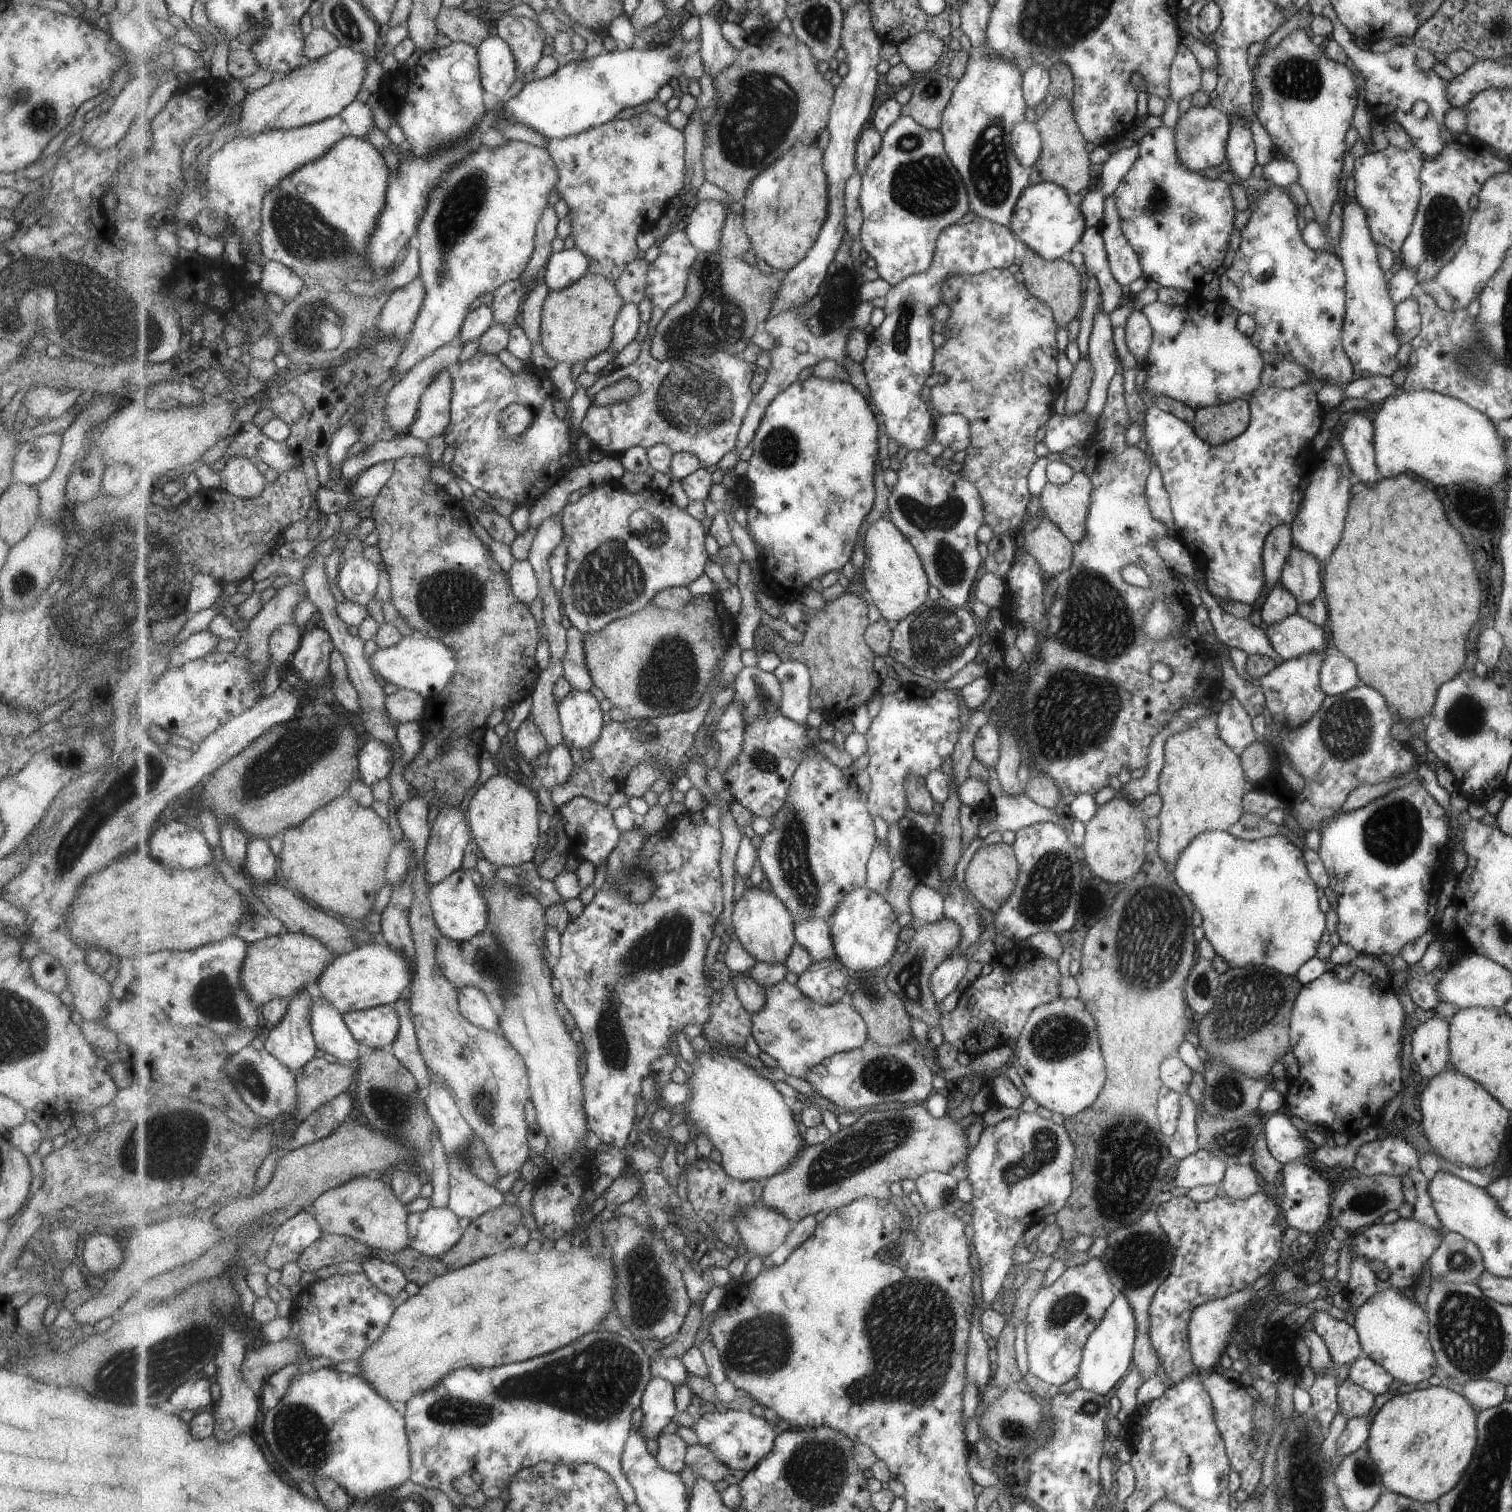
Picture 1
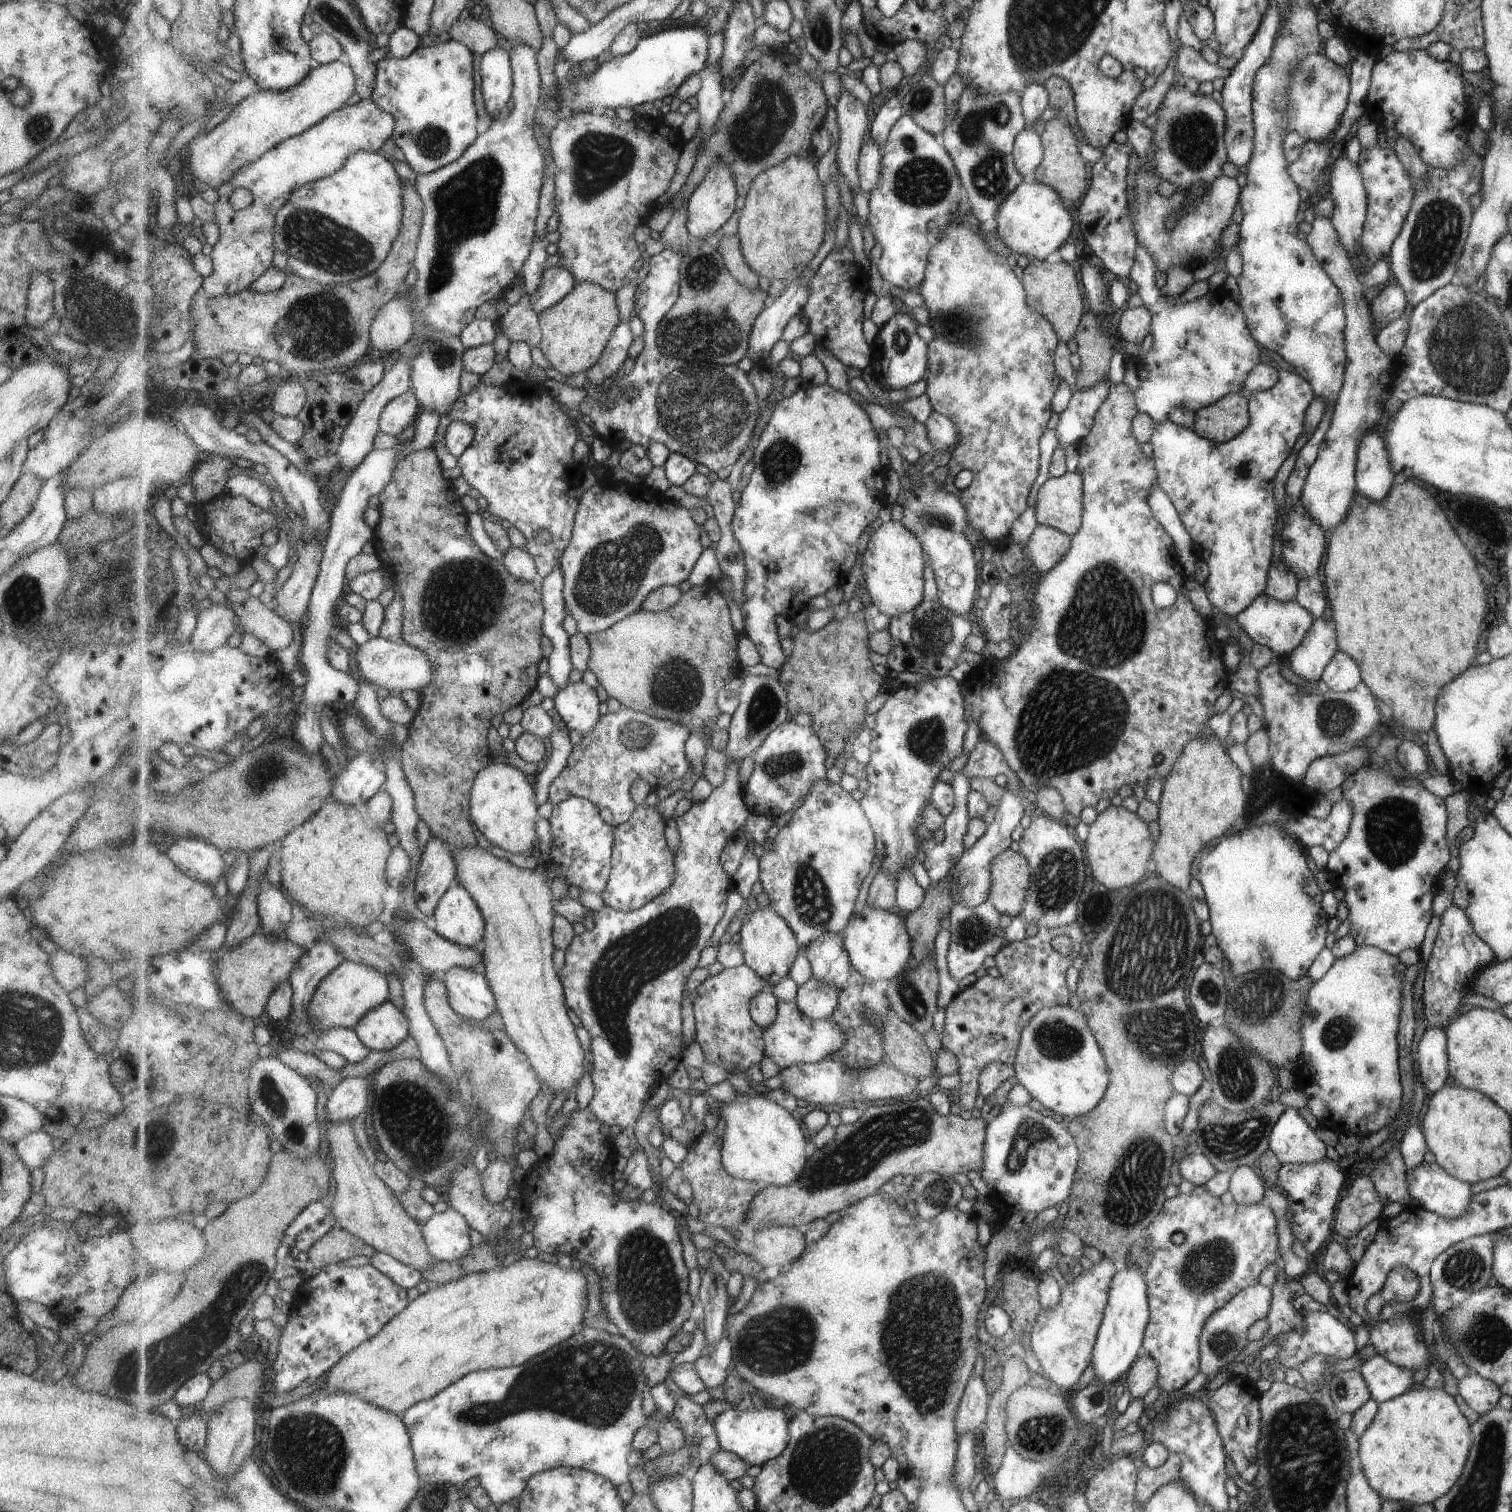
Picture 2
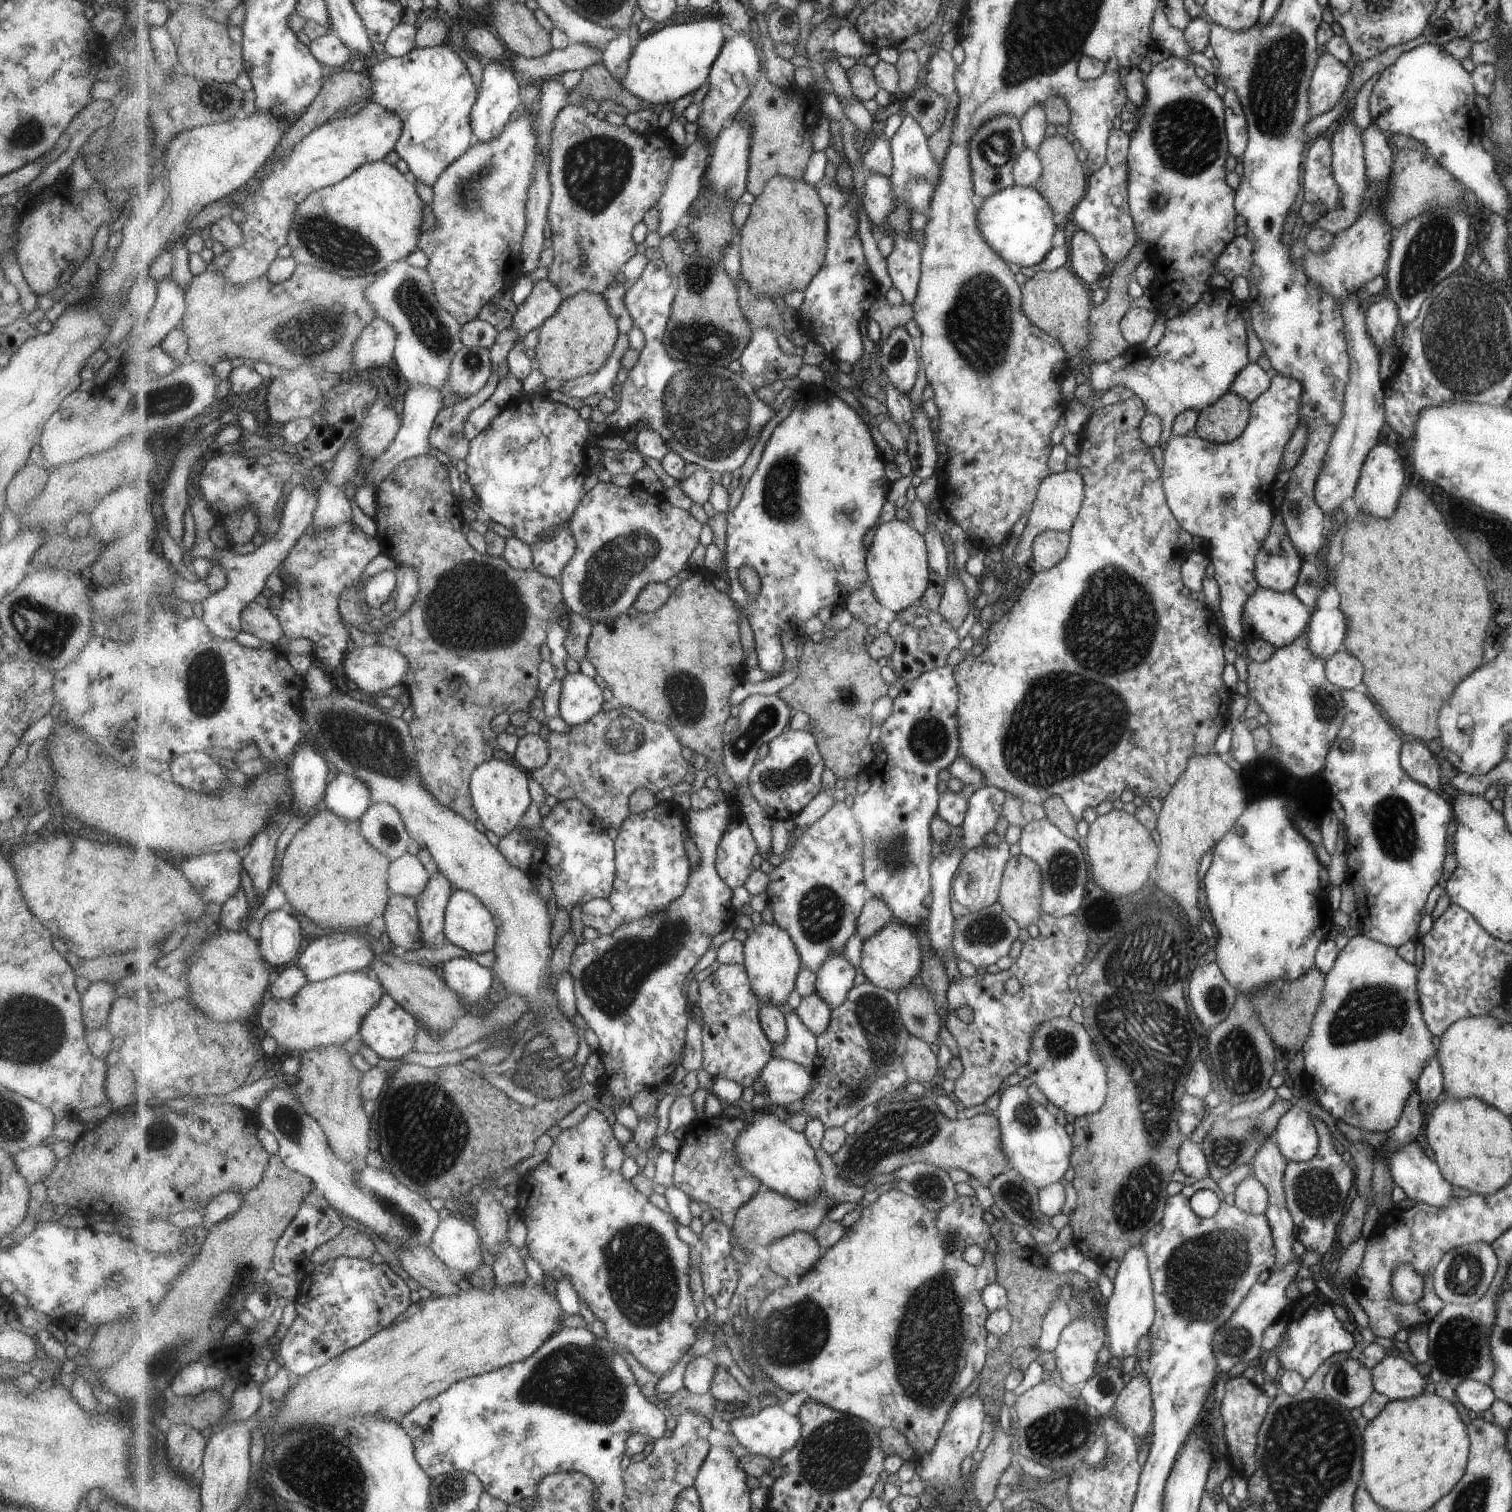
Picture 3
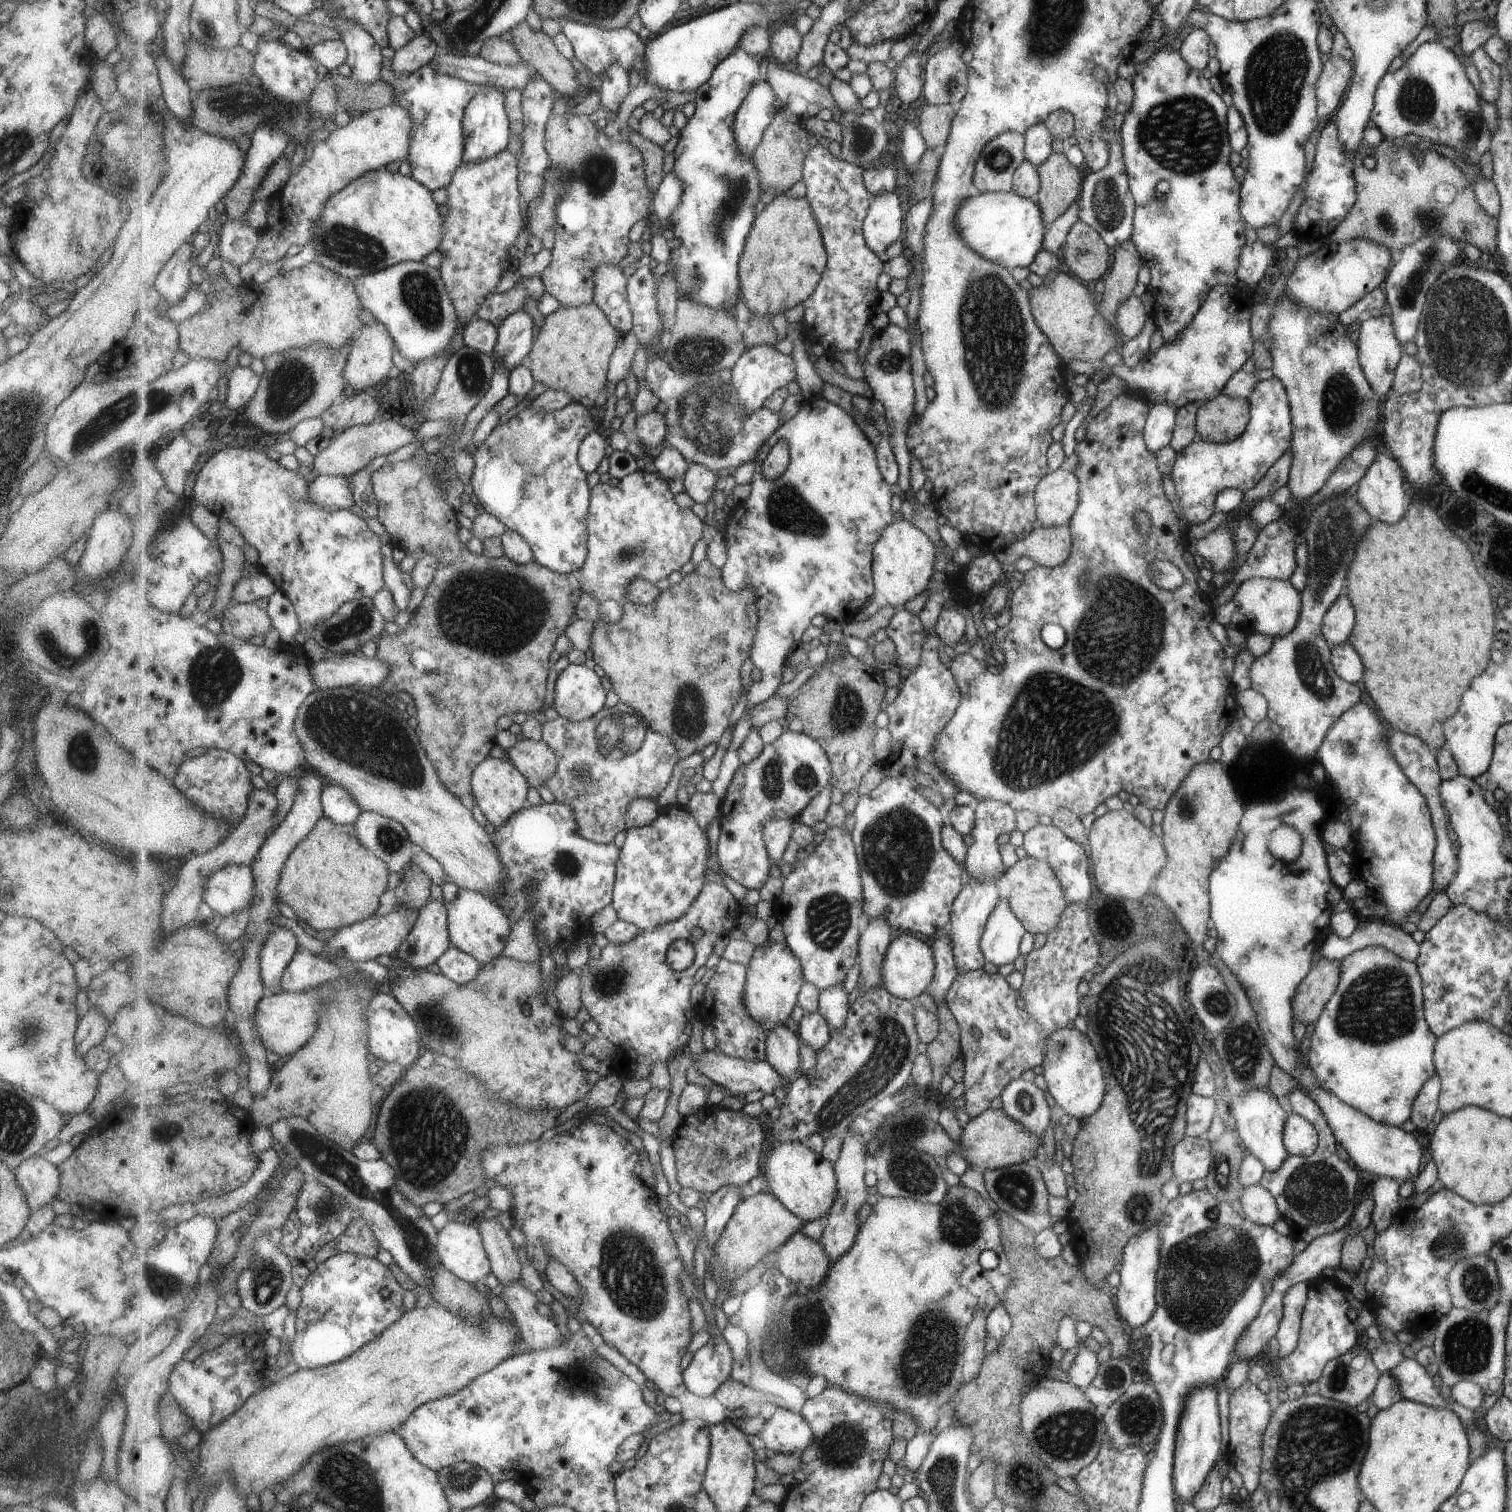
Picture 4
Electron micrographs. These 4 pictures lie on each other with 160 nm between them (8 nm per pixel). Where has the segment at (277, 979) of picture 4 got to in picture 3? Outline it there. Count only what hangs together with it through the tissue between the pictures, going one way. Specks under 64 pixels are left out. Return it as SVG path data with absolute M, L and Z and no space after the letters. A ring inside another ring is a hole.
M283 910L270 912L265 916L261 922L261 934L260 934L260 951L265 959L265 962L270 963L276 970L284 969L288 966L289 962L295 960L299 956L299 950L301 950L301 944L303 944L303 938L307 935L303 935L301 932L301 924L299 924L299 917L296 913L287 914Z

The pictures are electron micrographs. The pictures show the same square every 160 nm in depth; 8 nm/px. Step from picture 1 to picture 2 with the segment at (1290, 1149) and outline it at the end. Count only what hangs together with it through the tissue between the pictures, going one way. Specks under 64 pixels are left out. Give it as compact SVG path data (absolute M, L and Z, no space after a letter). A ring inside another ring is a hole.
M1285 1107L1269 1131L1268 1148L1281 1165L1327 1159L1325 1144L1305 1124L1296 1108Z

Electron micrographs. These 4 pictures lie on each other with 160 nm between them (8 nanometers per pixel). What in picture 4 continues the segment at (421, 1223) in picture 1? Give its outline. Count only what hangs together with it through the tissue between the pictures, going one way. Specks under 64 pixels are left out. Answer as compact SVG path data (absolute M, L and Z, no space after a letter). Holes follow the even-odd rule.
M447 1222L440 1228L437 1250L442 1264L464 1281L475 1284L492 1272L492 1260L478 1227Z

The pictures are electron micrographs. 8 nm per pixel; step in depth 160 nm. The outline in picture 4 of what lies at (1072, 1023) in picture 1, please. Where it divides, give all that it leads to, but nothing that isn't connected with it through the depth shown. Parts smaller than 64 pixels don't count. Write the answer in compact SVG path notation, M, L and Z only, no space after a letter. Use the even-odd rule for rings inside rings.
M1062 1028L1052 1032L1046 1041L1046 1055L1041 1066L1047 1091L1065 1114L1079 1120L1091 1116L1099 1108L1101 1096L1105 1092L1105 1082L1101 1076L1097 1054L1085 1033L1082 1034L1074 1028Z

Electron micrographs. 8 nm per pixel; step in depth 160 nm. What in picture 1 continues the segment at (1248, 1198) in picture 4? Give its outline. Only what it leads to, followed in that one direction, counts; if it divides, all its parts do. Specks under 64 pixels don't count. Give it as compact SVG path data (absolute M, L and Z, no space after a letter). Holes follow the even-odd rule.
M1233 1163L1226 1167L1224 1176L1219 1182L1227 1197L1244 1199L1262 1189L1257 1172L1251 1165Z

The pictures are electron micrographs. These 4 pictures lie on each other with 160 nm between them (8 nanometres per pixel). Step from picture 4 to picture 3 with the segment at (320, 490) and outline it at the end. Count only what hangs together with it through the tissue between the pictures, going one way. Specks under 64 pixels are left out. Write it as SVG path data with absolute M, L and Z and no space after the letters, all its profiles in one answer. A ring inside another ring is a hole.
M299 483L286 498L283 506L281 528L271 538L267 538L255 552L238 555L227 549L218 550L219 563L223 566L227 574L227 585L220 591L210 594L201 604L203 606L203 620L213 631L214 635L225 637L226 639L237 638L237 634L242 630L242 612L257 600L257 596L263 592L263 586L267 578L280 570L295 543L313 526L315 511L319 506L321 488L313 488L309 485Z

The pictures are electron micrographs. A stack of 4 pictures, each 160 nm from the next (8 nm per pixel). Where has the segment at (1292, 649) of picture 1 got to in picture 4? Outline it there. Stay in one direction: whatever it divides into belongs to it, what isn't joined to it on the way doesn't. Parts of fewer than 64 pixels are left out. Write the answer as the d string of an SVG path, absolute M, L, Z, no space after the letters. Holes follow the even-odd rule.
M1251 577L1239 584L1230 600L1215 606L1212 615L1215 622L1223 626L1236 625L1246 635L1258 632L1273 638L1292 630L1299 616L1300 606L1300 593L1288 580Z

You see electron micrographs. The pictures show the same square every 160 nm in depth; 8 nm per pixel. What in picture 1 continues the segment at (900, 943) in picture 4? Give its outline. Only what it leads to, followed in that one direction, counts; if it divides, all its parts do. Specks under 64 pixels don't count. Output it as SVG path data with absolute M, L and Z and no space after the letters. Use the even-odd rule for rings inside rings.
M866 886L850 892L828 921L836 956L852 971L877 971L898 957L900 918L883 895L870 891Z

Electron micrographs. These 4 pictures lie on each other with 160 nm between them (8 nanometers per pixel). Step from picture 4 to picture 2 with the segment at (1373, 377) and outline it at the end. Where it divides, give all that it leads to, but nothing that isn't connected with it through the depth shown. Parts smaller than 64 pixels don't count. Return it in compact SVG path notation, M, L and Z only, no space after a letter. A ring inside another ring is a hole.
M1399 284L1385 285L1385 288L1380 289L1369 303L1374 322L1379 327L1391 323L1392 320L1403 315L1405 303L1404 289Z

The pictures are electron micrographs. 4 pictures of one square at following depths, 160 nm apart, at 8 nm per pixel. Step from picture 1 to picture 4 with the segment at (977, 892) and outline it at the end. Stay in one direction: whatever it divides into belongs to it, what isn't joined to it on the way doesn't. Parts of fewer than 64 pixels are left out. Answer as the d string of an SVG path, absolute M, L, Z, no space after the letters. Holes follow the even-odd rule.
M1025 857L1017 859L1013 866L1006 868L1004 875L1011 887L1007 899L1013 916L1032 935L1039 933L1047 935L1060 922L1063 911L1067 908L1064 890L1053 868L1045 861Z

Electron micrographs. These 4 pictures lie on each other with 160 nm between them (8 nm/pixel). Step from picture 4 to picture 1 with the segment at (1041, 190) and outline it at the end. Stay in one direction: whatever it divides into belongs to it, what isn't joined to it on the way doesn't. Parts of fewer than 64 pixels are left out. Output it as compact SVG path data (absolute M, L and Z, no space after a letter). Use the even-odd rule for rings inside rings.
M1057 97L1034 124L1038 130L1041 146L1037 160L1030 166L1028 180L1031 184L1049 181L1061 186L1069 194L1079 194L1089 182L1089 158L1085 150L1086 140L1076 123L1071 100Z

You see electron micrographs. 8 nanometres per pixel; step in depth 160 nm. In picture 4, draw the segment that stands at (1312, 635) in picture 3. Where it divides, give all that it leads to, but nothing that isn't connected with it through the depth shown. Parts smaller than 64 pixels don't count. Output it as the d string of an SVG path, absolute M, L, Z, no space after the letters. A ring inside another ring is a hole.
M1344 592L1328 608L1322 620L1322 635L1329 647L1347 641L1353 626L1353 607Z

